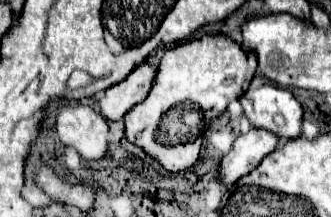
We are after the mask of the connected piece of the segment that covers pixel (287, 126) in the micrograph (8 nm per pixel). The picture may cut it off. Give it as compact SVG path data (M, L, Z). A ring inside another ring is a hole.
M266 83L258 89L248 89L238 101L252 127L264 127L282 141L300 135L302 105L288 89Z

